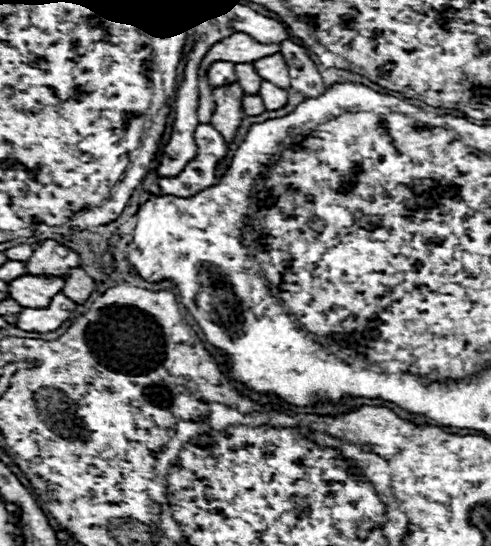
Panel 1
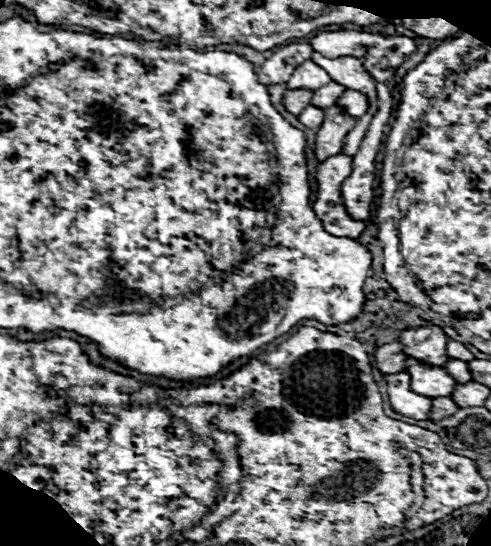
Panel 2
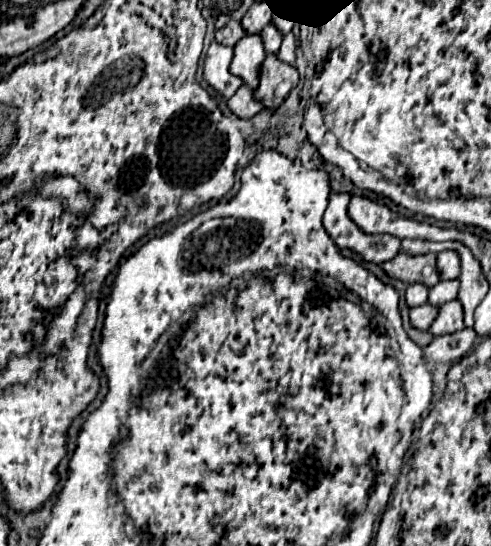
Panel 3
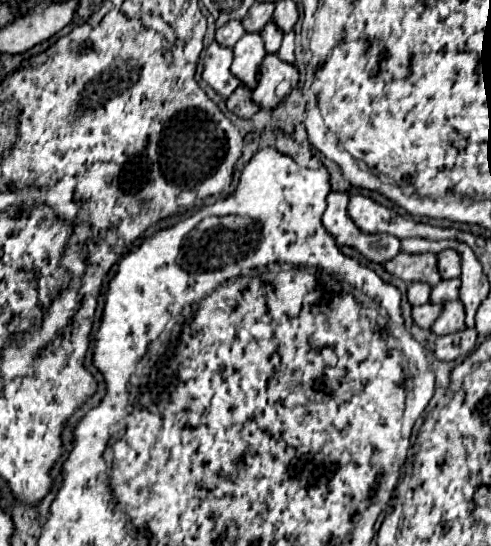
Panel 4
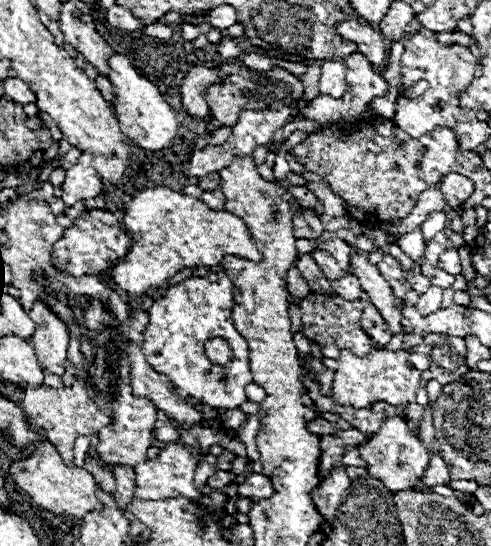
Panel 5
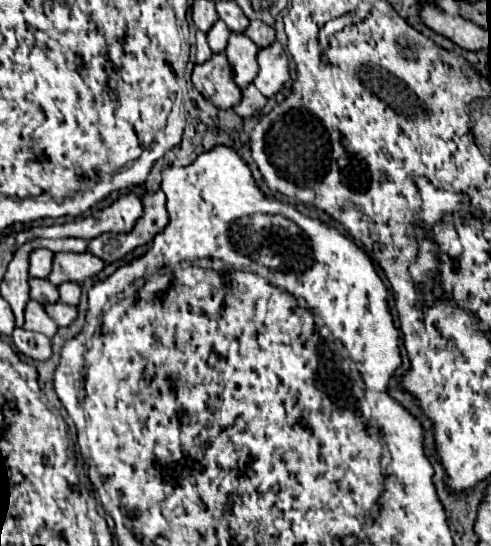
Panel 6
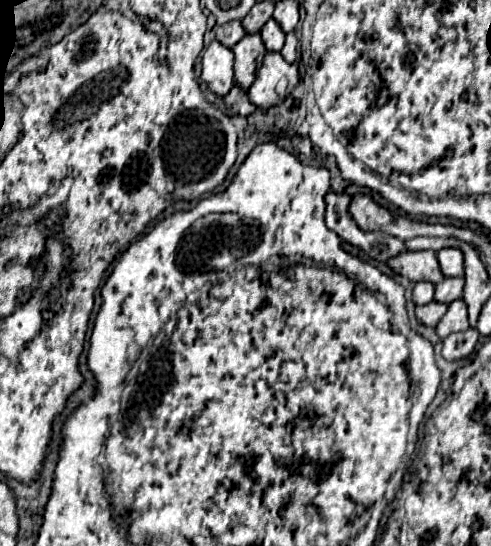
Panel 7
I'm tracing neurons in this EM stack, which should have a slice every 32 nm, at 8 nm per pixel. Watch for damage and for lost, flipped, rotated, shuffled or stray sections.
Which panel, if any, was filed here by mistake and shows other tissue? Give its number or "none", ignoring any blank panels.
5

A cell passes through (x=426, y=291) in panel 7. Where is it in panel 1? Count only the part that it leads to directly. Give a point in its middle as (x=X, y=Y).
(x=252, y=104)

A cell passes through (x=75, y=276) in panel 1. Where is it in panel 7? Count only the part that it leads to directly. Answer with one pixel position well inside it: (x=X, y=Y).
(x=237, y=100)

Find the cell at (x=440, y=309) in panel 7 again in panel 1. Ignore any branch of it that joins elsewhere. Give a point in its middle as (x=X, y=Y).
(x=274, y=97)

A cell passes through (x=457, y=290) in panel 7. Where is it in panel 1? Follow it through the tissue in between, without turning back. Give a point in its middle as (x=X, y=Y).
(x=247, y=76)

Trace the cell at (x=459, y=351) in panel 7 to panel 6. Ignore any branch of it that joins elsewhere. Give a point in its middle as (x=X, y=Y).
(x=35, y=346)

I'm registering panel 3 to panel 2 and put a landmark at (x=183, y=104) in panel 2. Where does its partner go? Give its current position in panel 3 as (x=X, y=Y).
(x=359, y=412)

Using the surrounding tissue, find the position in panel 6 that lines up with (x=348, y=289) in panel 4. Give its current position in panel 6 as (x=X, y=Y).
(x=142, y=289)

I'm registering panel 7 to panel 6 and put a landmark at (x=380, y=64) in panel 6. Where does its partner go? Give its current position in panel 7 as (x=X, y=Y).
(x=110, y=64)

